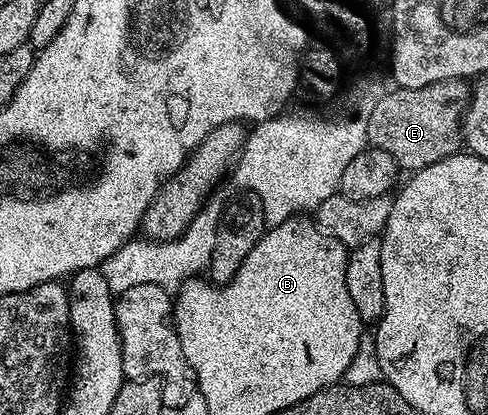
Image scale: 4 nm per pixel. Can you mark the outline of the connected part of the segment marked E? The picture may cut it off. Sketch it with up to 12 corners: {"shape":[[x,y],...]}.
{"shape":[[467,80],[387,90],[366,141],[403,172],[460,147]]}

